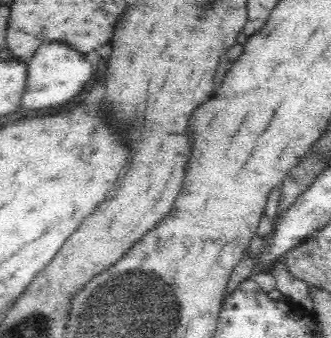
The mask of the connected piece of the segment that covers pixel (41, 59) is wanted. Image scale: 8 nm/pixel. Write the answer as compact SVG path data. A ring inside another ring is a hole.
M47 43L39 47L27 64L27 79L19 107L45 109L70 105L73 99L81 99L95 70L96 67L85 59L85 55L67 47L67 43Z

